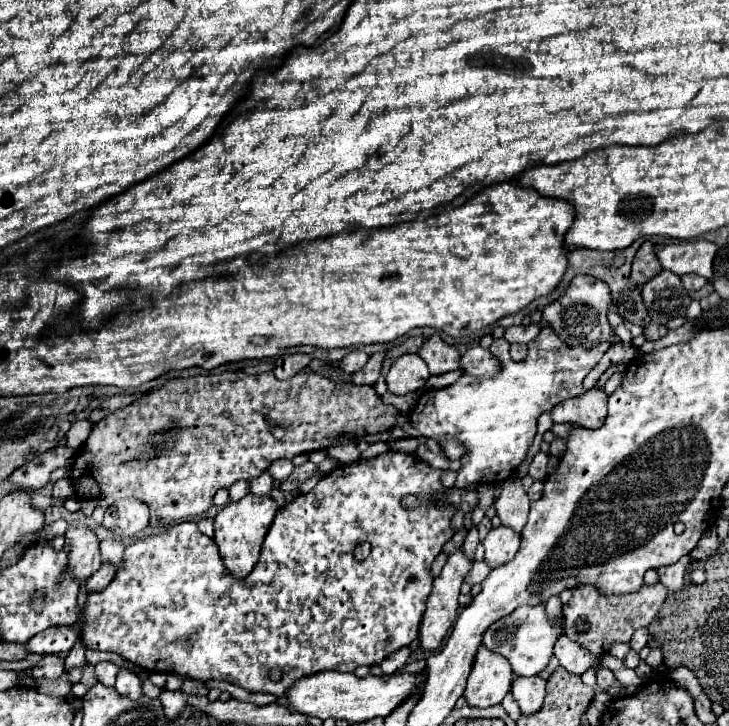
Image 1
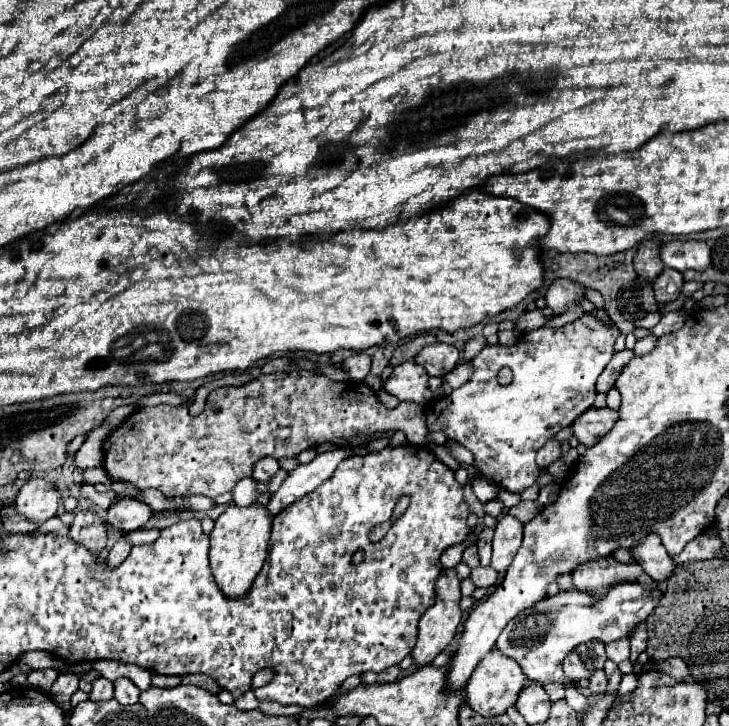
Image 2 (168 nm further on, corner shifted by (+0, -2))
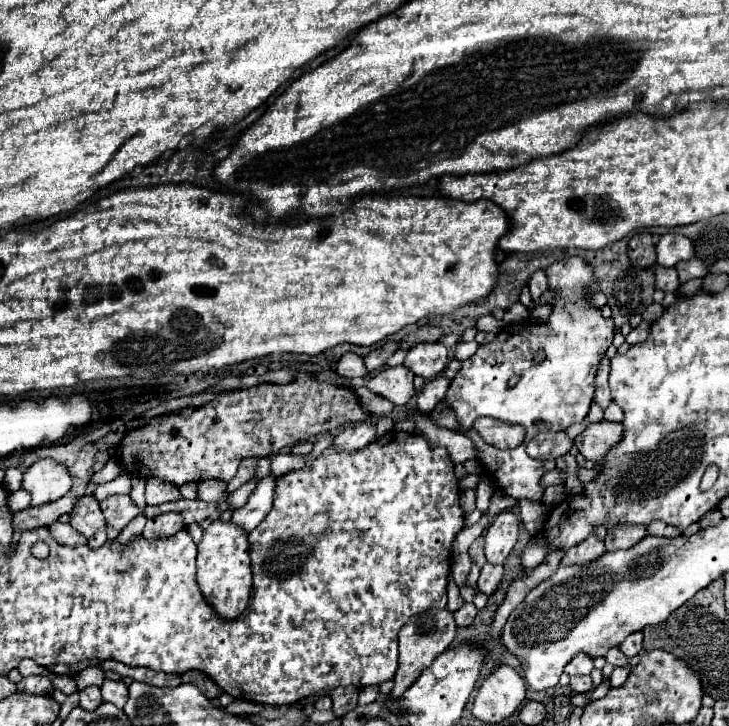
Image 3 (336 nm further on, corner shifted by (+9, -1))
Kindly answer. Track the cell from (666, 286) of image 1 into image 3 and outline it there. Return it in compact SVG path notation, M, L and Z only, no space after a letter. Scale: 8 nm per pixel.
M656 265L654 267L654 275L656 275L656 283L654 283L656 289L662 289L666 293L668 291L678 291L680 281L678 281L678 275L676 275L676 269L674 267Z

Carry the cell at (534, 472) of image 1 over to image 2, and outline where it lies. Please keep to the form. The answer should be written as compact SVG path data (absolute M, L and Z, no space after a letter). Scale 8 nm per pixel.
M549 440L547 444L543 444L543 448L539 448L537 452L537 464L541 468L547 468L551 462L555 462L561 456L561 442L557 440Z

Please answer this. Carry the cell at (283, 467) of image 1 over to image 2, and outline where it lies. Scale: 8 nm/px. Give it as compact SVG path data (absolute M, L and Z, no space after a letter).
M263 458L263 460L259 460L259 462L253 466L251 478L257 480L257 482L269 482L269 480L275 476L277 470L279 470L279 464L277 464L275 458Z

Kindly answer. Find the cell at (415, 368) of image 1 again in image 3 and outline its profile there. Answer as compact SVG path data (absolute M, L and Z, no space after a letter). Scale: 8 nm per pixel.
M404 365L400 367L386 367L384 371L380 371L376 377L365 380L363 377L349 379L351 388L358 389L367 387L376 393L386 397L390 403L394 405L406 405L412 397L414 397L414 373L410 369L406 369Z

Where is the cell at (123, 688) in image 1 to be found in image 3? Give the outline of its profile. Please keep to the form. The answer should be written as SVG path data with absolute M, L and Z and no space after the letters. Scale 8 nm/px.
M104 679L102 683L102 699L106 703L112 703L116 705L118 709L124 707L126 699L128 699L128 687L122 683L122 681L112 681L112 679Z

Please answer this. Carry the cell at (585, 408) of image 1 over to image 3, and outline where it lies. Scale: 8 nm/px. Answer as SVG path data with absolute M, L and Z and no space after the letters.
M602 419L598 423L590 423L574 439L574 445L578 447L578 451L582 453L584 459L590 459L590 461L598 463L598 461L602 461L602 457L606 455L606 451L614 443L618 443L620 437L622 437L622 425Z

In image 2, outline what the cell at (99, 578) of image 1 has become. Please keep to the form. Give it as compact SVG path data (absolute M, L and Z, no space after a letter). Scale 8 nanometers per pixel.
M121 536L121 538L115 542L115 546L109 550L109 554L107 554L107 562L109 562L109 566L111 566L111 568L117 568L117 566L129 556L131 548L133 548L133 546Z

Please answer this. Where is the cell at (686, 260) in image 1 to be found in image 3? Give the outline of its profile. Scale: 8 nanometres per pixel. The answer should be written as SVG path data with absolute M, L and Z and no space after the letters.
M666 233L660 237L656 245L656 253L658 253L658 265L674 267L676 263L690 261L694 257L694 245L684 235Z

